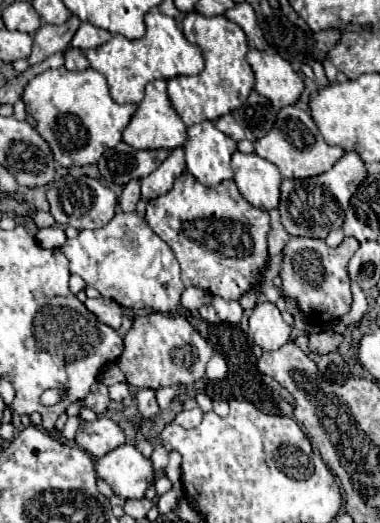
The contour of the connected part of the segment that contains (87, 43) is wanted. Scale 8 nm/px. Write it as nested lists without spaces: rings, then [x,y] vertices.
[[[83,23],[83,25],[77,29],[77,33],[75,33],[73,41],[71,41],[71,47],[85,51],[85,49],[93,49],[93,47],[103,45],[103,43],[107,43],[109,39],[111,39],[111,33],[109,33],[109,31],[99,29],[99,27],[91,25],[91,23]]]

